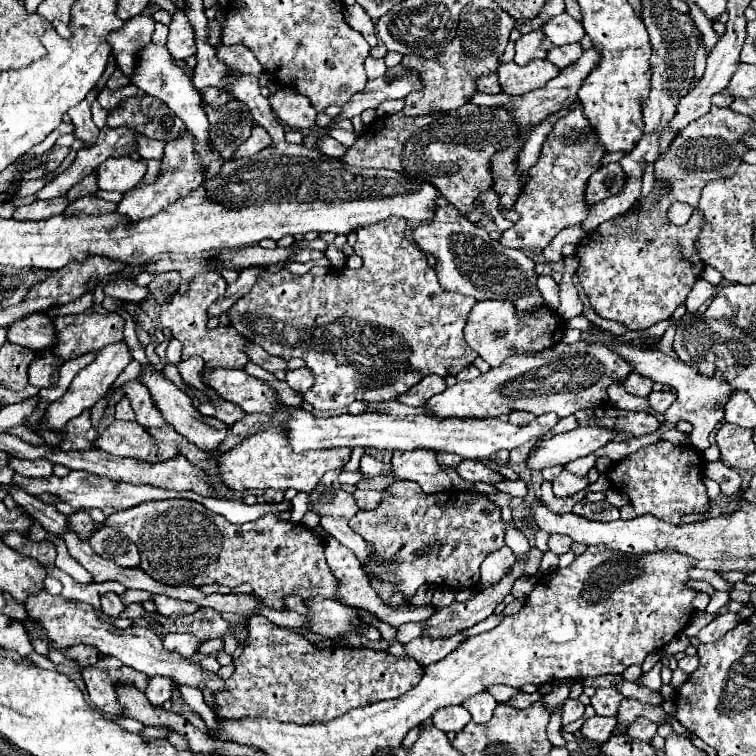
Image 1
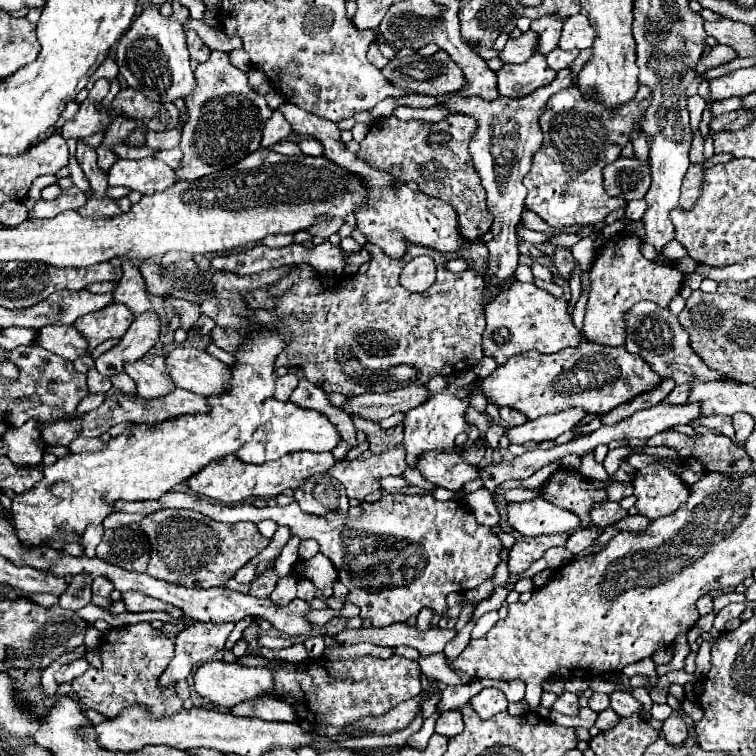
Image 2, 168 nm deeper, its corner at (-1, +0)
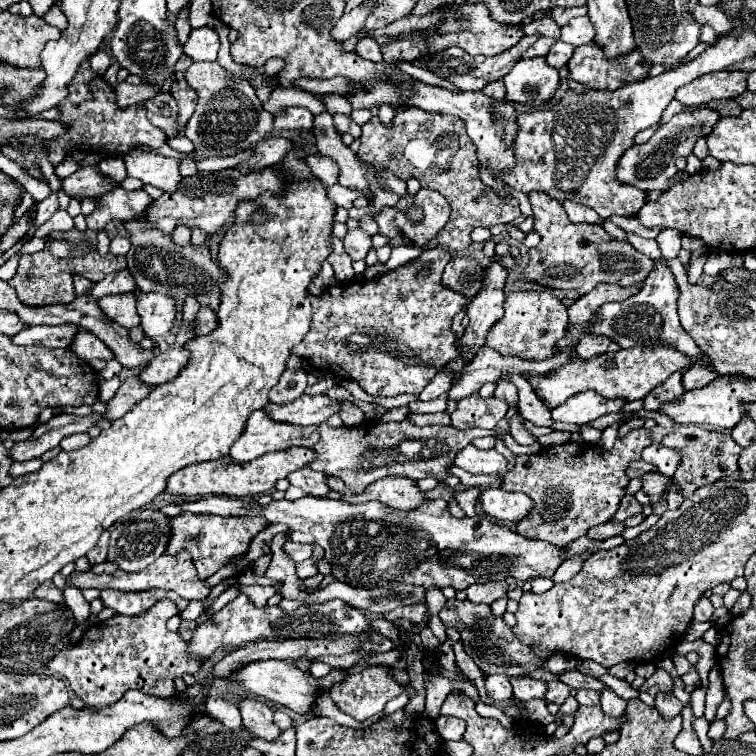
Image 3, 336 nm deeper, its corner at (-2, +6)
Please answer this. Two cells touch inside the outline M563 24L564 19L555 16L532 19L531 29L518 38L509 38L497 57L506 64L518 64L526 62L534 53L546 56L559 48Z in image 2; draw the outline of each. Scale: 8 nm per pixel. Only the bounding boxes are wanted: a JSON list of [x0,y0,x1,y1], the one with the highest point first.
[[530,16,564,56],[497,29,537,64]]

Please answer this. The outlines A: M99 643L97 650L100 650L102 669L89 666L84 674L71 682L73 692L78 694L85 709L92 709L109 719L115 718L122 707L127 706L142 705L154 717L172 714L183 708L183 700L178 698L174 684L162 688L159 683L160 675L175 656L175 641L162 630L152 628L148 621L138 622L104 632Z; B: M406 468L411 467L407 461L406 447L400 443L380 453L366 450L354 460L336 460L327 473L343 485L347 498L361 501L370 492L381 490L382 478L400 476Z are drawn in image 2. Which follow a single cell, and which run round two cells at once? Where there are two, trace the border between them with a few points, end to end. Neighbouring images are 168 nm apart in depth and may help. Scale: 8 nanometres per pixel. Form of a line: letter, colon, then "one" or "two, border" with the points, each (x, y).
A: one
B: one

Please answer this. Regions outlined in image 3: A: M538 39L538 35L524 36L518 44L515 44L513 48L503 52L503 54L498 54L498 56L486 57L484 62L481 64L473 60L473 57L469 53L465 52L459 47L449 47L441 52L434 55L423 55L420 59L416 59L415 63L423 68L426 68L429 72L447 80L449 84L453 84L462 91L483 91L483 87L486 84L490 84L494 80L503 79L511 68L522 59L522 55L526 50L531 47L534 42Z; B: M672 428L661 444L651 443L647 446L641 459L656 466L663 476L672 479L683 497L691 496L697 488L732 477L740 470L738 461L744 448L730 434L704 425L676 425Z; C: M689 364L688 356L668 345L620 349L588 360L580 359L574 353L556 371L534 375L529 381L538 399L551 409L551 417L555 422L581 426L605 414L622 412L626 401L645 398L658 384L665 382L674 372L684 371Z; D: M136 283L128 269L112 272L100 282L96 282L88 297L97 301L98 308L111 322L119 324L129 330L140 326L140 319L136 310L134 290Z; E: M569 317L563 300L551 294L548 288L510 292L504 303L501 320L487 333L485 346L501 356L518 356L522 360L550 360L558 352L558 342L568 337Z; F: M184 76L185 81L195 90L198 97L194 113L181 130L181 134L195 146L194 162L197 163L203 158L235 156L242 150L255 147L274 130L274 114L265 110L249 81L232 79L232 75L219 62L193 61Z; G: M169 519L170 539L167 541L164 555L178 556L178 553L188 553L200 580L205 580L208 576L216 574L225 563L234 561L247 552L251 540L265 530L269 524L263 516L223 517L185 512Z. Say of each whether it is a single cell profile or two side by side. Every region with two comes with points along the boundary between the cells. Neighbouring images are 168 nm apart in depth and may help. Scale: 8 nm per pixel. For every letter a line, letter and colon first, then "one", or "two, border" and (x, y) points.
A: one
B: two, border (659, 445), (665, 445), (679, 453), (680, 461), (671, 476), (672, 478)
C: two, border (626, 400), (605, 397), (594, 390), (588, 390), (571, 395), (563, 403), (551, 409)
D: two, border (133, 293), (107, 294), (97, 301)
E: one
F: one
G: one

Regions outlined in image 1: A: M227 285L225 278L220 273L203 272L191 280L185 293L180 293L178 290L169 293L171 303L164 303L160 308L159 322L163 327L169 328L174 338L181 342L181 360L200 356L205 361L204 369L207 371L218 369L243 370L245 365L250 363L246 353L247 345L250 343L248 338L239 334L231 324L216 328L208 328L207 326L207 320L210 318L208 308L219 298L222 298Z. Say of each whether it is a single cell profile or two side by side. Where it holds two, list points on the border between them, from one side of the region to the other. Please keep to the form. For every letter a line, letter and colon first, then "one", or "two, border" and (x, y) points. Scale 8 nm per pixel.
A: one

